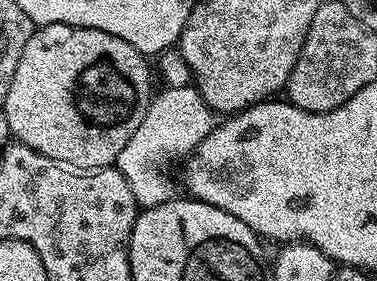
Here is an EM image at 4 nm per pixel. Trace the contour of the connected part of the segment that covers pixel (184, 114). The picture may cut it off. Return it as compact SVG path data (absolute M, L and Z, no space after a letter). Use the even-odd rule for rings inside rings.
M188 84L161 88L149 103L146 116L134 131L115 161L115 167L127 179L141 208L164 204L175 194L174 183L168 173L168 161L186 157L213 131L215 112L206 105L199 90Z

